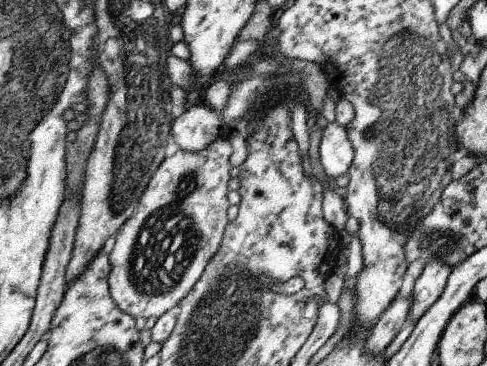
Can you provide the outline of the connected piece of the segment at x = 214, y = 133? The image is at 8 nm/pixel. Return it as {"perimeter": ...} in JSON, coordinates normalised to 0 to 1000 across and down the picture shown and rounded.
{"perimeter":[[[405,281],[361,325],[353,352],[355,380],[372,410],[409,418],[450,377],[460,336],[446,301]]]}

